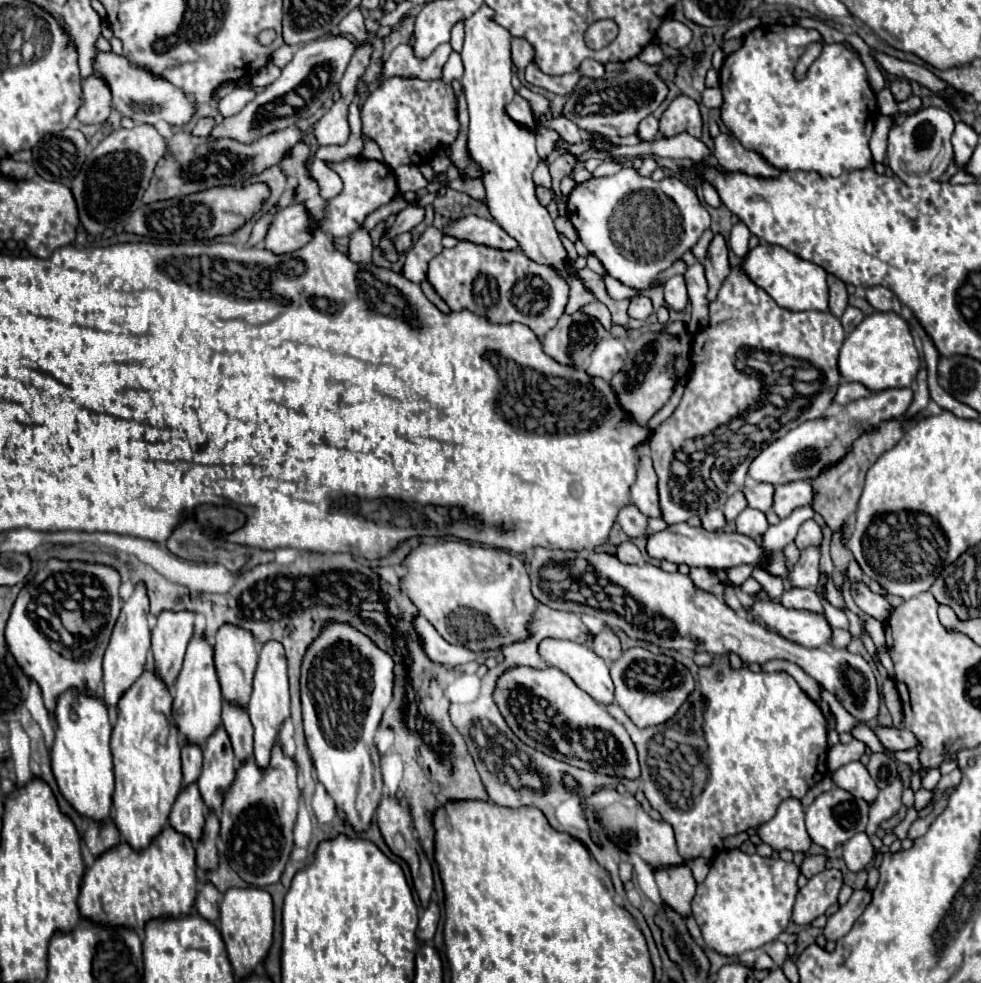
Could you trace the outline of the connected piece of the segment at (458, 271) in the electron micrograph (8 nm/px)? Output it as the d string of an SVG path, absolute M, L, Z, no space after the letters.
M460 241L452 249L442 249L440 255L436 255L430 265L428 265L428 281L434 285L436 293L442 297L442 301L452 309L470 309L476 315L488 317L492 323L512 323L520 321L528 325L540 339L556 325L560 315L564 313L564 307L568 303L568 291L570 285L564 277L554 267L540 265L524 255L524 251L500 251L500 249L490 249L484 245Z

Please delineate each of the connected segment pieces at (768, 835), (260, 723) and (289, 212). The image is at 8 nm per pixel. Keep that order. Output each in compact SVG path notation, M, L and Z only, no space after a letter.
M784 799L778 813L768 823L762 823L756 833L776 851L790 849L792 853L808 853L812 845L812 839L808 839L808 833L804 831L804 809L798 799Z
M268 641L262 645L258 667L252 681L252 697L248 701L248 715L254 725L254 759L264 769L268 767L270 751L274 747L274 741L278 737L280 725L290 715L290 695L288 695L288 675L286 675L286 657L282 643Z
M292 203L280 209L268 229L264 247L272 253L288 253L312 241L312 215L302 203Z

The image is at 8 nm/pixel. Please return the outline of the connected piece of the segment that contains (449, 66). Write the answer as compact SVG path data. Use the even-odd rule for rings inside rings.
M452 53L450 59L448 59L448 63L444 65L444 77L442 77L442 81L450 85L454 79L460 79L462 73L464 73L464 69L462 69L460 55L458 53Z

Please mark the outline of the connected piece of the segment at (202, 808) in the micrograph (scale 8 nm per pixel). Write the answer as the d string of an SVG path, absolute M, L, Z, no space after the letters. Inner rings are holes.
M196 783L182 787L170 811L170 825L196 843L204 827L204 815L206 815L206 805L202 801Z

